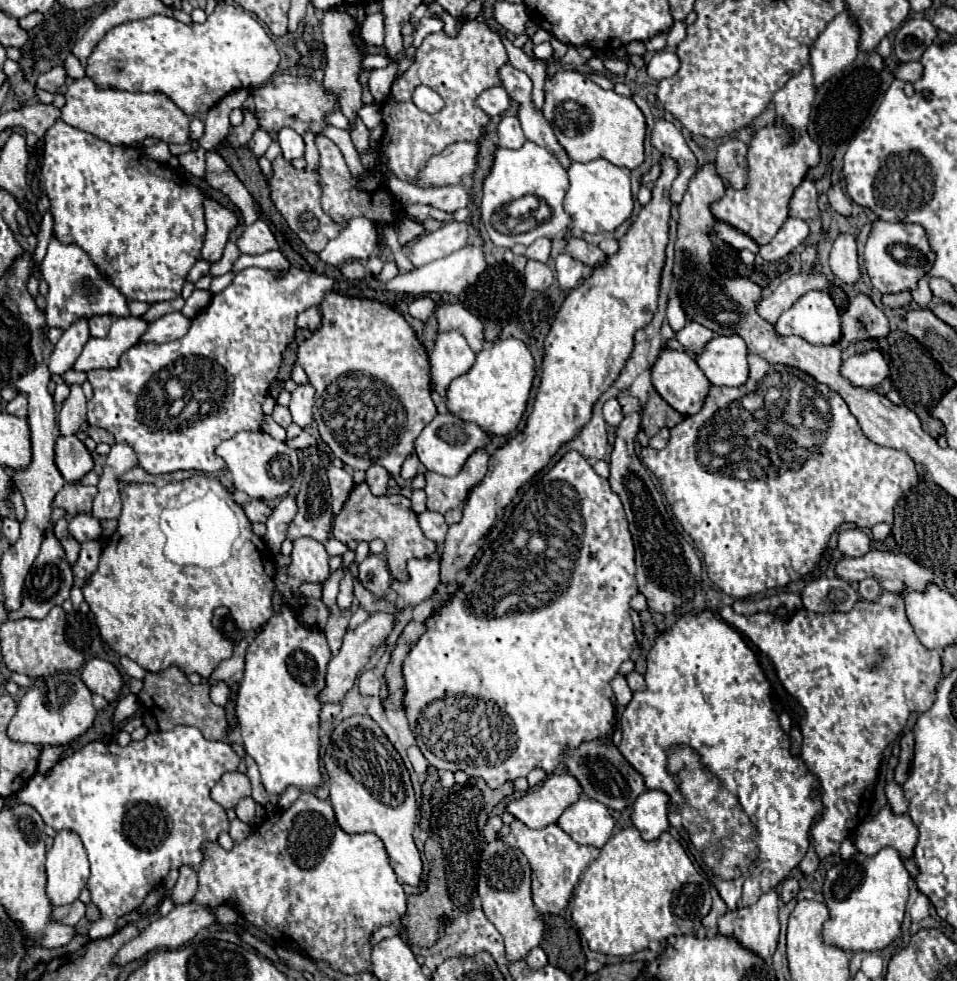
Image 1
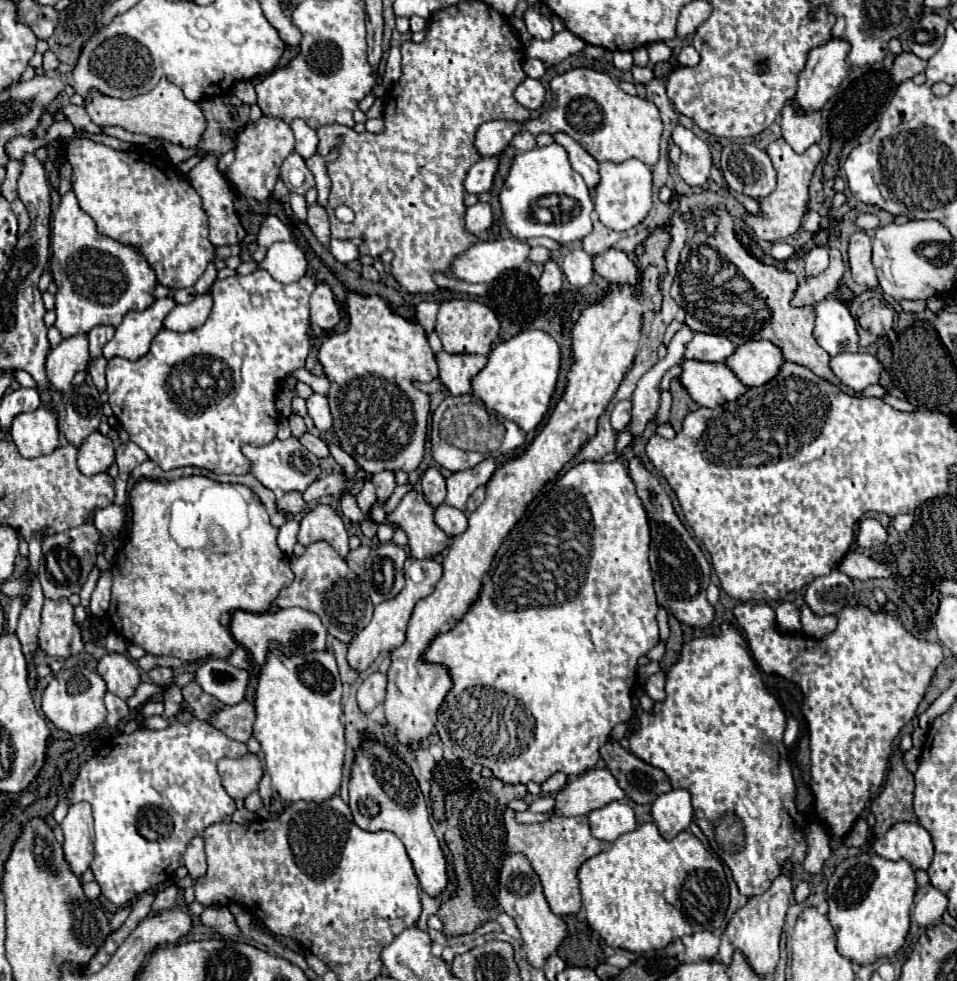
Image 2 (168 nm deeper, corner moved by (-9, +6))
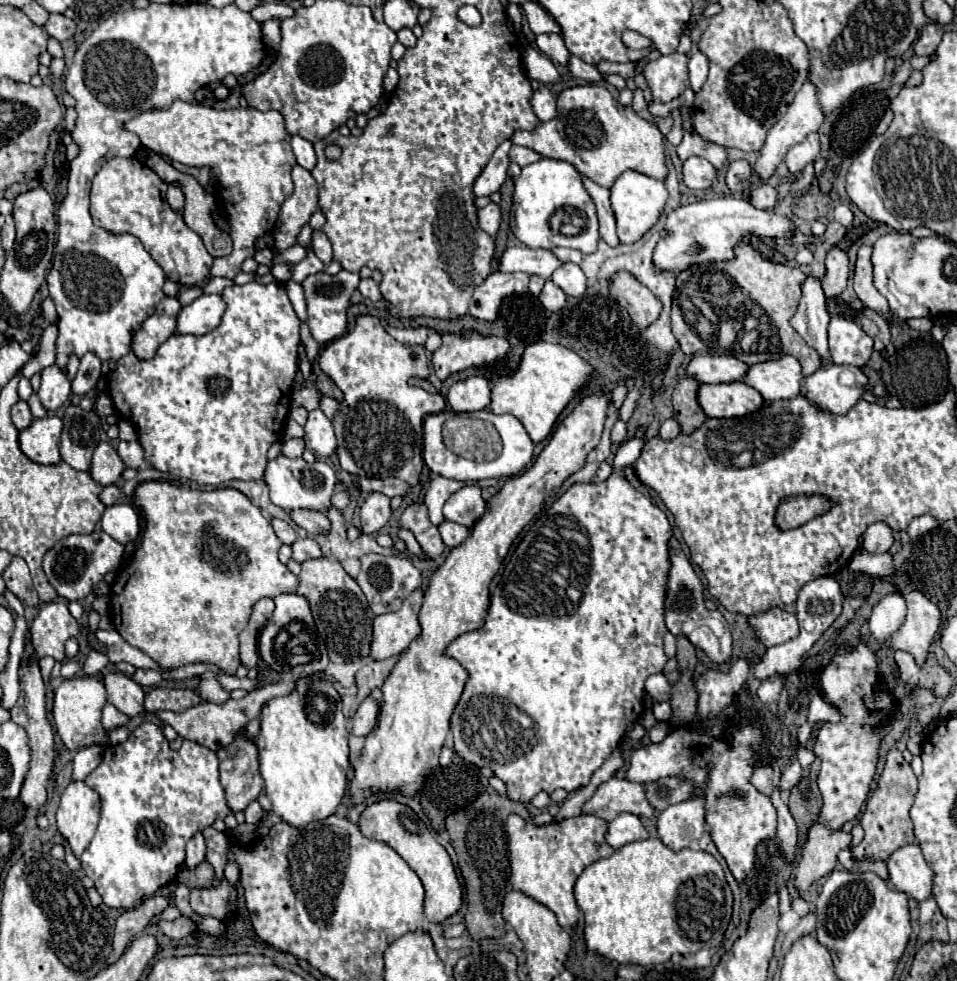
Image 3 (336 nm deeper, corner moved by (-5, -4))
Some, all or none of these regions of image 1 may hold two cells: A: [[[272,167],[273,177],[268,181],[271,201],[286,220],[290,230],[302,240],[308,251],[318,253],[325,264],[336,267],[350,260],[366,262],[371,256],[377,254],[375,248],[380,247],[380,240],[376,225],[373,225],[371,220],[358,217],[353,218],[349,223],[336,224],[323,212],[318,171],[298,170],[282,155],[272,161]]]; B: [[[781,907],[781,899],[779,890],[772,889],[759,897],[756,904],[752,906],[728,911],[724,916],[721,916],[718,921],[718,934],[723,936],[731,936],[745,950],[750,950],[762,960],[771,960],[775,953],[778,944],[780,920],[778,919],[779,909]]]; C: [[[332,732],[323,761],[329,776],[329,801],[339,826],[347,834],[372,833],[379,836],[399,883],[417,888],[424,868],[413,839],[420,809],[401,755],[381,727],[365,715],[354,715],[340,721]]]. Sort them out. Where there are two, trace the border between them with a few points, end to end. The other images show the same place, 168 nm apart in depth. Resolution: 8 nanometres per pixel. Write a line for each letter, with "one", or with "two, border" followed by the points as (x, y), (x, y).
A: two, border (346, 223), (332, 238), (318, 253)
B: one
C: one

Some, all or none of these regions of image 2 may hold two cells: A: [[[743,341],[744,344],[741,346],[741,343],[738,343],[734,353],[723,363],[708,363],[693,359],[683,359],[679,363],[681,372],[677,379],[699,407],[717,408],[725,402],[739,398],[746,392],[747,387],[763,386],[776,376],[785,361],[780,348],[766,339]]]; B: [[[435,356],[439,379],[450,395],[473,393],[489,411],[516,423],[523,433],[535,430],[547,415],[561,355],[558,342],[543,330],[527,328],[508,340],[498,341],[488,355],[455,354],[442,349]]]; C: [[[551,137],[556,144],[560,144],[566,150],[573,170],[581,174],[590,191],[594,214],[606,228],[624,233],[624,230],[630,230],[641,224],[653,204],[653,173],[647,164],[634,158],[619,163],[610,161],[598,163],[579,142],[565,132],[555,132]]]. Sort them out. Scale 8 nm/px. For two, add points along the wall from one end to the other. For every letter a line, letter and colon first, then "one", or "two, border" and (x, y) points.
A: two, border (723, 362), (735, 375), (747, 386)
B: two, border (487, 355), (483, 366), (471, 378), (470, 387), (472, 392)
C: two, border (599, 163), (597, 168), (599, 179), (597, 184), (589, 189)

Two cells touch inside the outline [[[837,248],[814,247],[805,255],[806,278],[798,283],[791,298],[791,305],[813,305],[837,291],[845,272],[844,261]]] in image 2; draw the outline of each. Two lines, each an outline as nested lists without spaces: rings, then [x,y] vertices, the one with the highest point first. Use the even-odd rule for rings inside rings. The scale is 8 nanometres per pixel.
[[[829,246],[814,247],[810,252],[805,255],[805,274],[806,277],[817,276],[823,272],[829,265]]]
[[[837,248],[829,249],[828,268],[817,276],[806,277],[798,283],[791,298],[792,306],[804,307],[816,304],[838,290],[837,286],[841,283],[845,272],[845,262],[840,253]]]

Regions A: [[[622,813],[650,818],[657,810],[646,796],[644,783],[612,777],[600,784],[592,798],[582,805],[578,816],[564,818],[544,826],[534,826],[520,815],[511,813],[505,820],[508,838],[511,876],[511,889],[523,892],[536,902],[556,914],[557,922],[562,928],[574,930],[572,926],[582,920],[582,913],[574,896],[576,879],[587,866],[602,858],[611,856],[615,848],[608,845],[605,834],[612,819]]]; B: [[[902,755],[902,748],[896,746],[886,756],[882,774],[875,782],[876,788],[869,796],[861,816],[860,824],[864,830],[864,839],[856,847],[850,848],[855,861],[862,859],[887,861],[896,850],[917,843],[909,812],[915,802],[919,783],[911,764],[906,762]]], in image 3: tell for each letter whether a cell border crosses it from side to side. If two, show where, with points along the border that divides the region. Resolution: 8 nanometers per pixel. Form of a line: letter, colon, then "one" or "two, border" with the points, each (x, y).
A: two, border (581, 813), (589, 813), (606, 819), (609, 822)
B: one

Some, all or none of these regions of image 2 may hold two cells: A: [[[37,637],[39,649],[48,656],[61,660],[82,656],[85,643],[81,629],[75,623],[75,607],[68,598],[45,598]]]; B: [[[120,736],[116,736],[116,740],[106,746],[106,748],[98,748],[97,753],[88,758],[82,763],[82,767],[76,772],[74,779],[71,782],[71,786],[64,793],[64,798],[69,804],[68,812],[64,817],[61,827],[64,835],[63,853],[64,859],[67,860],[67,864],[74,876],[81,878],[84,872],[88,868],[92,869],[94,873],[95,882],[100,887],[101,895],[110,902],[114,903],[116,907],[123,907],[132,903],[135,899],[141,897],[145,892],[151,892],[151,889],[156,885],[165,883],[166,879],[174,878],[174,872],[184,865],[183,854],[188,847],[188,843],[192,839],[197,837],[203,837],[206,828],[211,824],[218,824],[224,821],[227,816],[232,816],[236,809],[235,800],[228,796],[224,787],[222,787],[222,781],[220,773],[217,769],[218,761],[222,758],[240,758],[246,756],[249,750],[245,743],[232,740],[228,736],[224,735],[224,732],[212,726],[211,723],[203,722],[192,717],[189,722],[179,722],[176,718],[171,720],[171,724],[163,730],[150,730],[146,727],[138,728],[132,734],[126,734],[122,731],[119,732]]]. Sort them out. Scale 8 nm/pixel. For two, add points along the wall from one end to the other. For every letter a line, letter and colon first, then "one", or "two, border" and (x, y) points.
A: one
B: two, border (69, 806), (80, 801), (90, 806), (94, 831), (94, 857), (90, 867)

